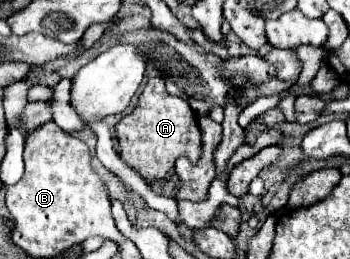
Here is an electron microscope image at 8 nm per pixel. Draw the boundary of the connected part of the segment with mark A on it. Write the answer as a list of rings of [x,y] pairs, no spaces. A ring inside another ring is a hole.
[[[150,78],[150,82],[146,82],[134,112],[116,124],[116,136],[120,142],[120,158],[148,182],[164,180],[180,156],[186,156],[192,164],[196,164],[202,150],[196,114],[182,98],[166,92],[162,78]]]

